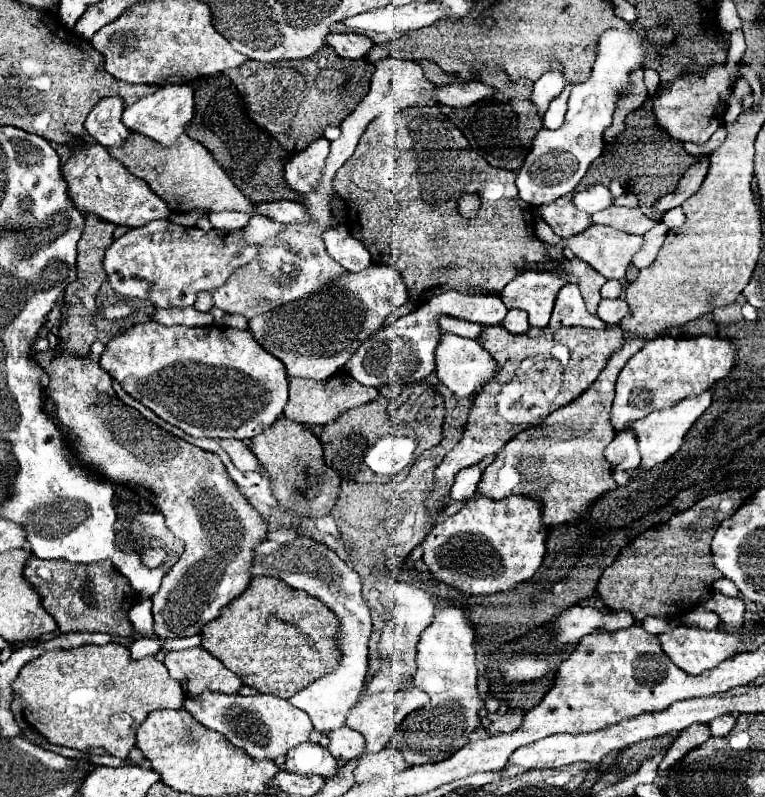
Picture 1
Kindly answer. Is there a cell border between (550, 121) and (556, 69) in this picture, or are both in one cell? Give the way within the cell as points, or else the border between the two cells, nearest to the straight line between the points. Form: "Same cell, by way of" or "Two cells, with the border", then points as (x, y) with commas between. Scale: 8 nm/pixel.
Two cells, with the border (543, 117), (550, 102), (563, 92), (567, 81)

